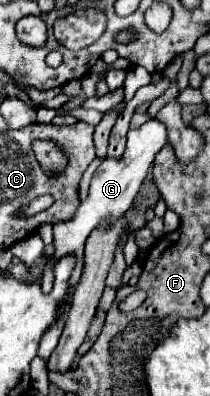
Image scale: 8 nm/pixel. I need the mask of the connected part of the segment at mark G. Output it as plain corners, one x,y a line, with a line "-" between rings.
145,122
141,128
137,130
129,130
127,134
127,150
125,154
119,158
119,160
113,160
113,158
105,158
99,168
93,172
93,178
91,178
91,186
89,186
89,194
85,200
79,202
77,210
75,210
75,216
71,220
65,220
65,222
57,222
53,226
53,246
55,246
55,252
51,256
51,262
55,264
55,260
59,258
65,258
65,256
75,256
77,262
75,262
75,268
71,272
71,280
69,280
69,290
67,290
67,298
63,300
63,304
59,304
59,312
57,312
57,318
55,322
45,330
43,338
41,338
41,344
39,344
39,350
37,350
37,356
43,358
45,362
49,360
51,352
55,350
59,338
61,338
61,332
63,332
63,326
65,326
65,308
69,306
71,298
73,298
73,292
75,292
75,286
79,284
81,280
81,274
83,274
83,254
85,254
85,242
89,238
89,234
97,228
101,228
103,224
105,226
111,226
113,222
117,222
121,216
125,216
125,212
131,208
151,164
153,164
153,158
155,154
159,152
161,146
167,144
167,130
161,122

